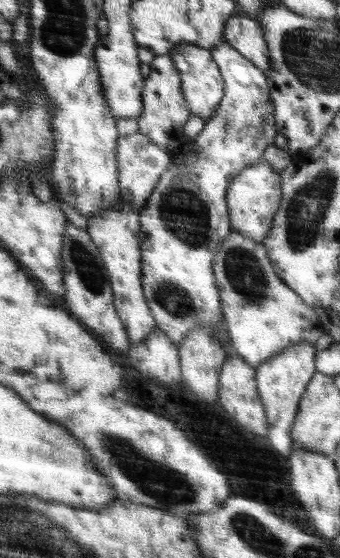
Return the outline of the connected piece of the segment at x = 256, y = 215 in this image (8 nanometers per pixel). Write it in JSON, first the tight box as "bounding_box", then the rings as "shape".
{"bounding_box":[228,161,284,241],"shape":[[[256,161],[249,168],[238,173],[236,180],[229,186],[228,205],[229,218],[232,222],[232,231],[243,234],[248,238],[264,241],[273,221],[276,220],[277,212],[281,208],[281,200],[284,196],[281,186],[281,173],[275,171],[269,162]]]}

